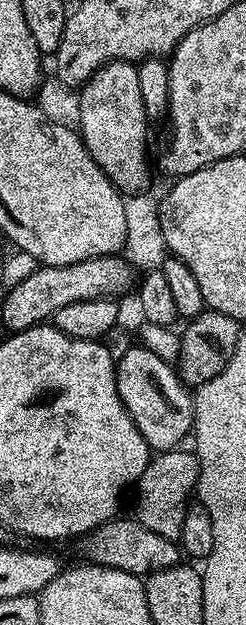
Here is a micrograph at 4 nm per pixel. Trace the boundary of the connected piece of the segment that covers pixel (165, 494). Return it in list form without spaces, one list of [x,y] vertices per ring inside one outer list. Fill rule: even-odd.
[[[182,451],[160,452],[151,459],[150,465],[146,467],[144,474],[137,482],[138,497],[134,500],[135,513],[133,512],[139,524],[175,542],[181,541],[186,506],[191,503],[195,495],[200,474],[198,457],[193,451]]]

